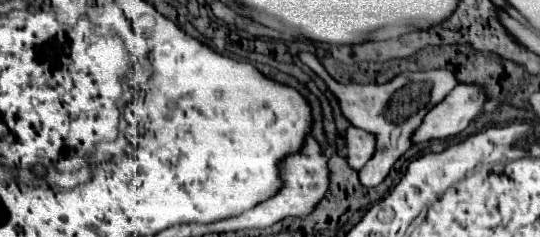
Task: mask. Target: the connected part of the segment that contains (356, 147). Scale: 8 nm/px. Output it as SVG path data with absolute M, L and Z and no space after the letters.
M348 127L346 131L346 147L348 147L348 165L354 171L360 171L364 163L372 157L374 151L374 139L366 131L360 131L356 127Z

